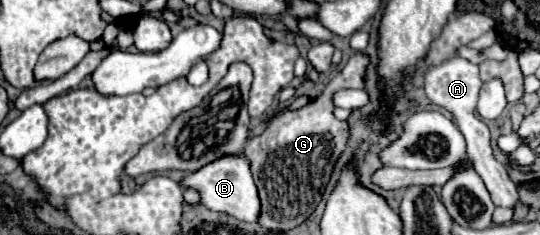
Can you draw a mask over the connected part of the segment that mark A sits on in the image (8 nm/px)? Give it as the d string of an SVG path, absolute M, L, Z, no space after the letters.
M450 58L438 66L428 66L424 72L424 92L426 96L436 104L442 106L444 110L448 110L454 118L454 124L458 126L458 130L462 132L464 140L466 140L466 148L468 148L468 156L474 162L474 170L478 172L478 176L482 178L482 182L486 184L492 202L496 206L516 206L518 204L518 192L516 192L516 184L512 182L510 174L506 172L504 164L498 162L492 156L492 148L490 148L490 130L488 126L476 118L476 104L478 104L478 94L482 88L482 80L478 76L478 66L468 62L466 58Z

